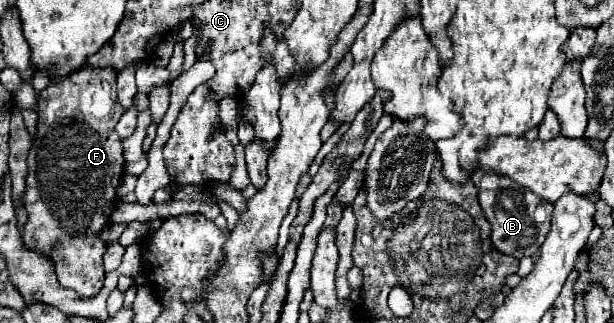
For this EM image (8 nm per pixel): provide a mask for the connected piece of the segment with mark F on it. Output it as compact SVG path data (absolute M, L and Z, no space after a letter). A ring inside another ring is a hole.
M84 67L78 73L62 79L60 83L48 85L38 97L36 113L38 133L28 153L28 179L26 193L22 199L28 211L28 223L22 229L22 239L28 249L48 257L54 263L62 287L76 289L80 291L78 295L86 299L96 295L104 281L102 255L106 251L106 243L100 239L100 233L110 225L116 187L124 171L122 139L114 131L114 125L124 113L124 107L120 107L116 95L116 71L110 67L104 69Z

